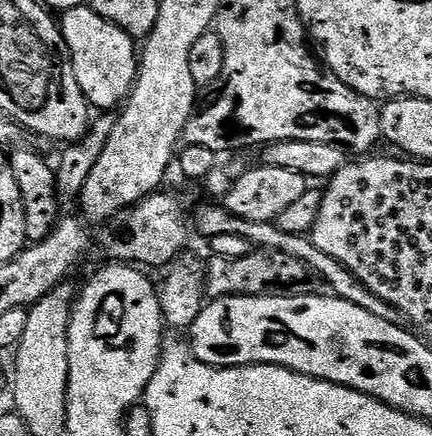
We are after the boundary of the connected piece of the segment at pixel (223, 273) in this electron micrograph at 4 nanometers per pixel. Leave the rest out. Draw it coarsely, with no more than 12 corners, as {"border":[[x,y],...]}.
{"border":[[284,251],[211,256],[216,297],[313,297],[317,271]]}

